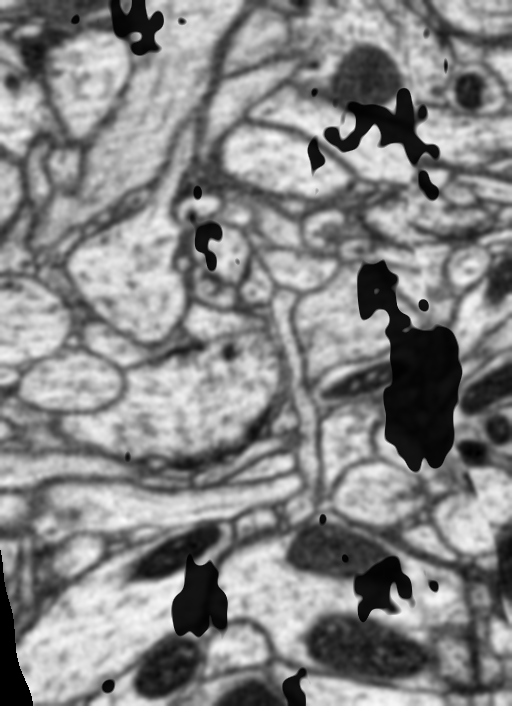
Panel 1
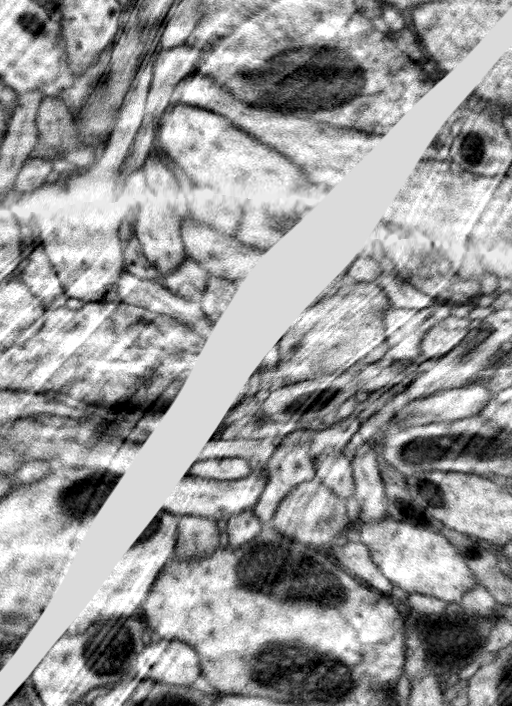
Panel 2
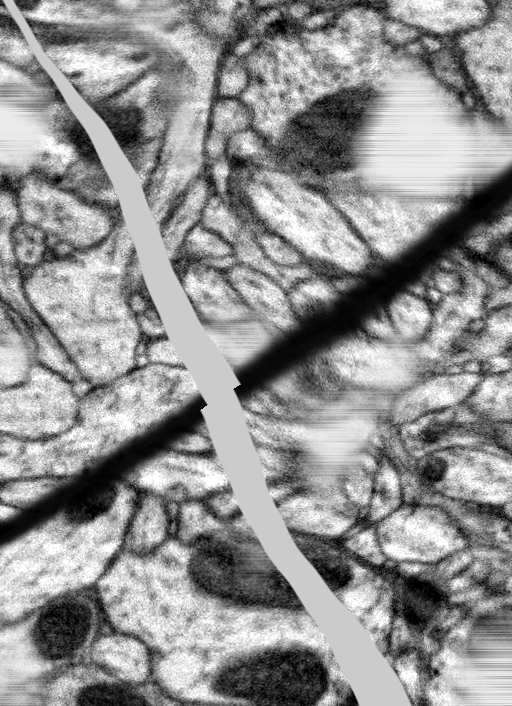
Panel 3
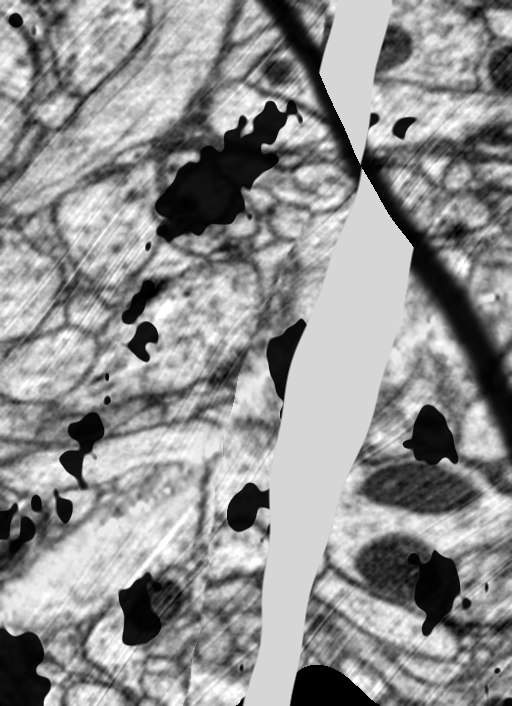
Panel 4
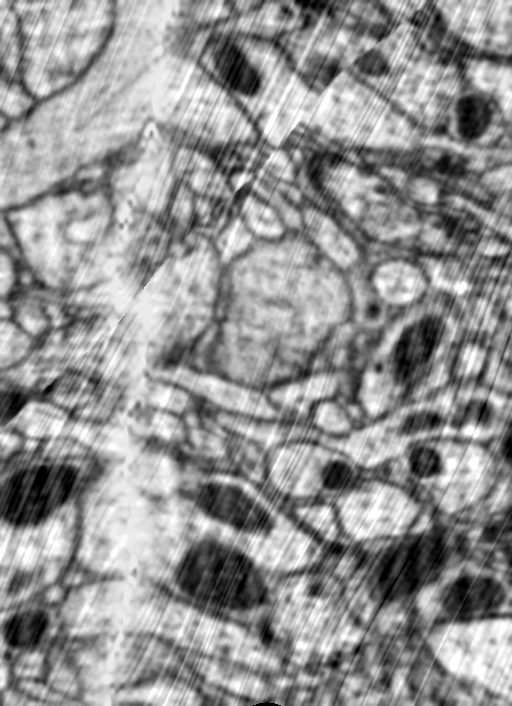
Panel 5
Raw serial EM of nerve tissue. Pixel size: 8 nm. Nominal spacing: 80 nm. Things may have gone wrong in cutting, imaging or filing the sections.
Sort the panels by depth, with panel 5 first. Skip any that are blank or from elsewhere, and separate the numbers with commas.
5, 4, 1, 2, 3

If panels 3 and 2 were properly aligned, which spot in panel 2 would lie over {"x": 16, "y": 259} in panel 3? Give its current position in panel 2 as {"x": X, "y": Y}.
{"x": 17, "y": 185}

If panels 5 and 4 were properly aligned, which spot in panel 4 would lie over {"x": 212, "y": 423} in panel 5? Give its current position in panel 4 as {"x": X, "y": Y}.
{"x": 387, "y": 408}

